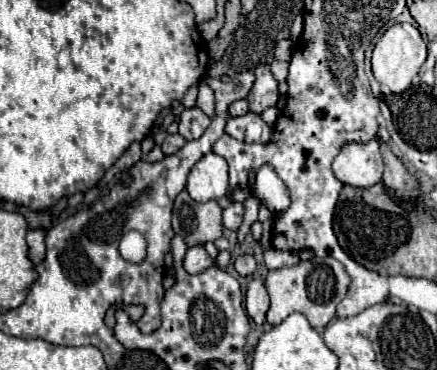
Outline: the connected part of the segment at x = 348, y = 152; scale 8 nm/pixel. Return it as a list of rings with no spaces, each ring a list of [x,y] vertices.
[[[375,139],[369,143],[347,143],[333,159],[335,177],[351,187],[373,187],[381,183],[383,159]]]

